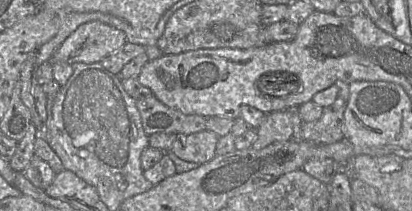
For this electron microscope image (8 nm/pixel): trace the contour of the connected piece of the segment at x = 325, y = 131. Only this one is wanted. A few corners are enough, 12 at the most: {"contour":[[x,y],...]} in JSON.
{"contour":[[338,96],[320,119],[303,122],[302,139],[333,144],[344,139],[347,101]]}

